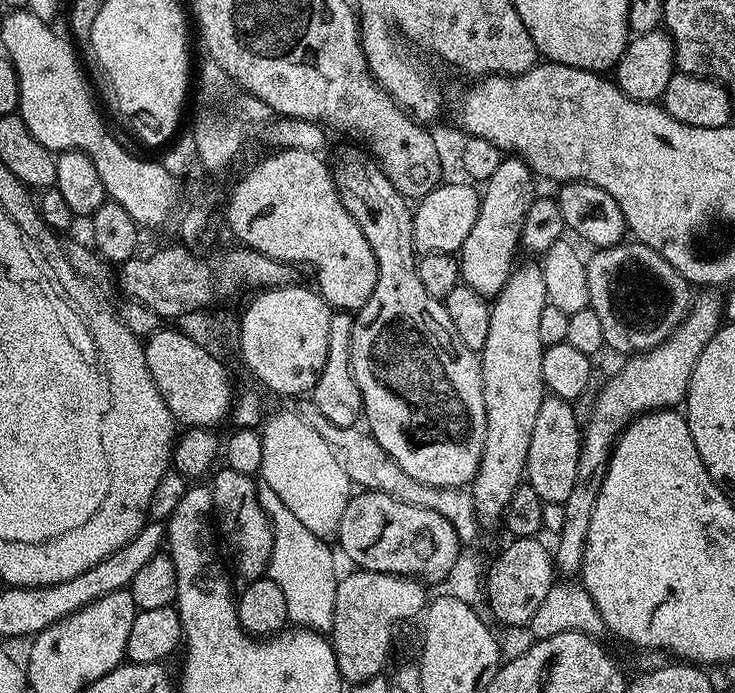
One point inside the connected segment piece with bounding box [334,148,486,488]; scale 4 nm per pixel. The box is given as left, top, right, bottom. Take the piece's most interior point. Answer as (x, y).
(421, 386)

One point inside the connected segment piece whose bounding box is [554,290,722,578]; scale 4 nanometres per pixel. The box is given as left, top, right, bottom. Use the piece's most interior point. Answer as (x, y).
(658, 379)

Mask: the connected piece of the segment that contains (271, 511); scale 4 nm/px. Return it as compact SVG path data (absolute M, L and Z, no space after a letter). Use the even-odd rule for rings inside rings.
M263 482L256 484L258 502L272 526L273 546L269 554L266 576L286 594L288 619L293 625L327 633L334 618L334 594L336 593L336 560L328 549L329 541L316 537L284 506L274 490Z

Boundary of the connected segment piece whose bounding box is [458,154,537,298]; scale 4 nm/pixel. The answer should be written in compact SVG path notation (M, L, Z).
M512 154L501 159L494 174L490 174L490 178L483 185L478 218L470 234L466 234L466 242L462 242L458 263L461 281L478 290L478 294L485 298L495 297L513 271L512 259L516 256L516 248L518 252L521 247L522 222L526 218L526 210L530 210L537 195L535 182L537 183L528 163Z

